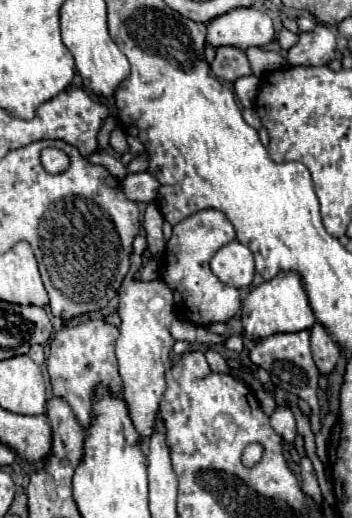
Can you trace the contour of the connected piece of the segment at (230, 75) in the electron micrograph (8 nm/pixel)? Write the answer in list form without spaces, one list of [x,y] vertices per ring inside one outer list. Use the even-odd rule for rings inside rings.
[[[218,47],[216,57],[210,67],[218,79],[224,79],[228,83],[234,83],[238,77],[252,73],[246,53],[240,49],[232,49],[232,47]]]

